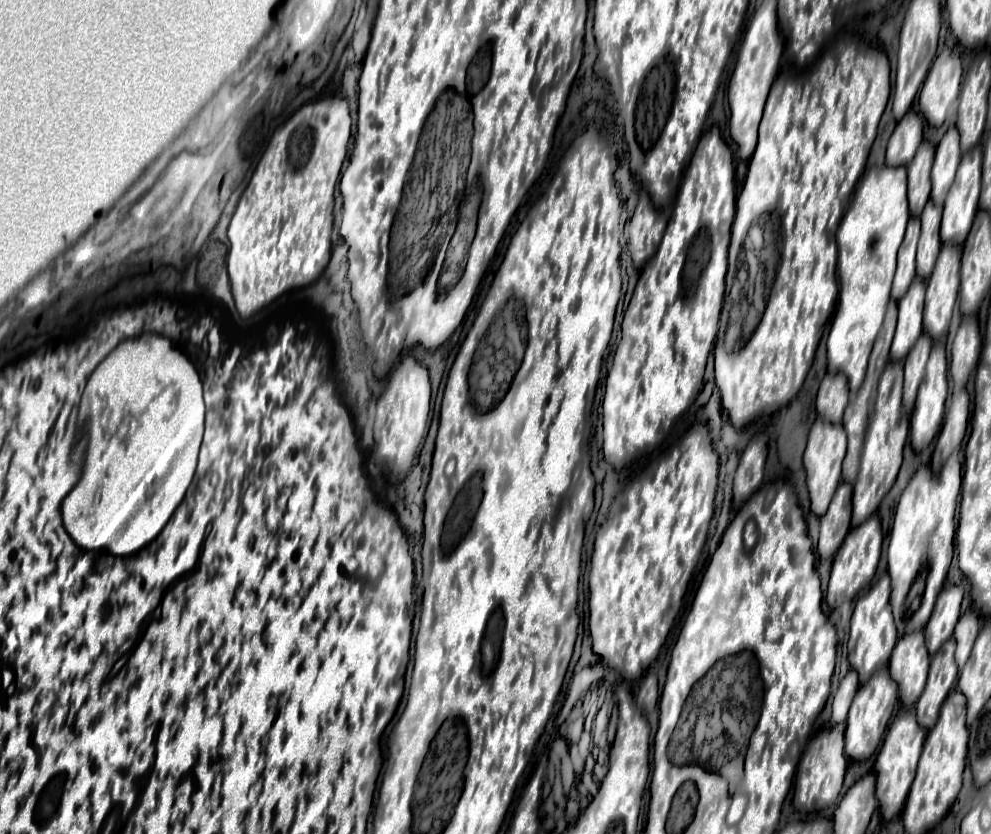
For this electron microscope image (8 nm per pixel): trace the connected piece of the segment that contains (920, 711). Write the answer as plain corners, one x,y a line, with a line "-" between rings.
951,637
951,643
943,643
943,651
939,651
939,655
933,655
931,659
927,685
915,705
917,721
925,729
935,725
943,699
957,683
957,665
953,659
953,651
955,651
955,639

